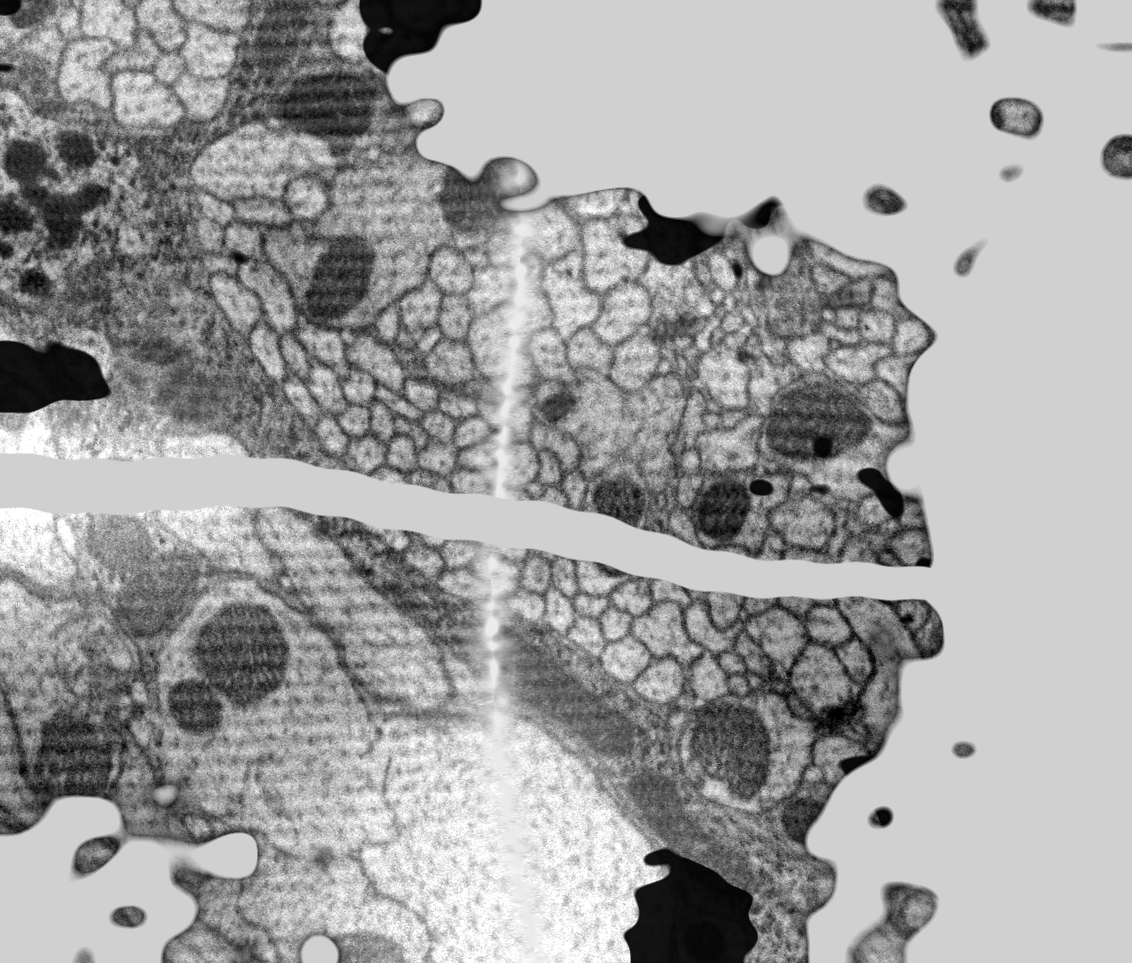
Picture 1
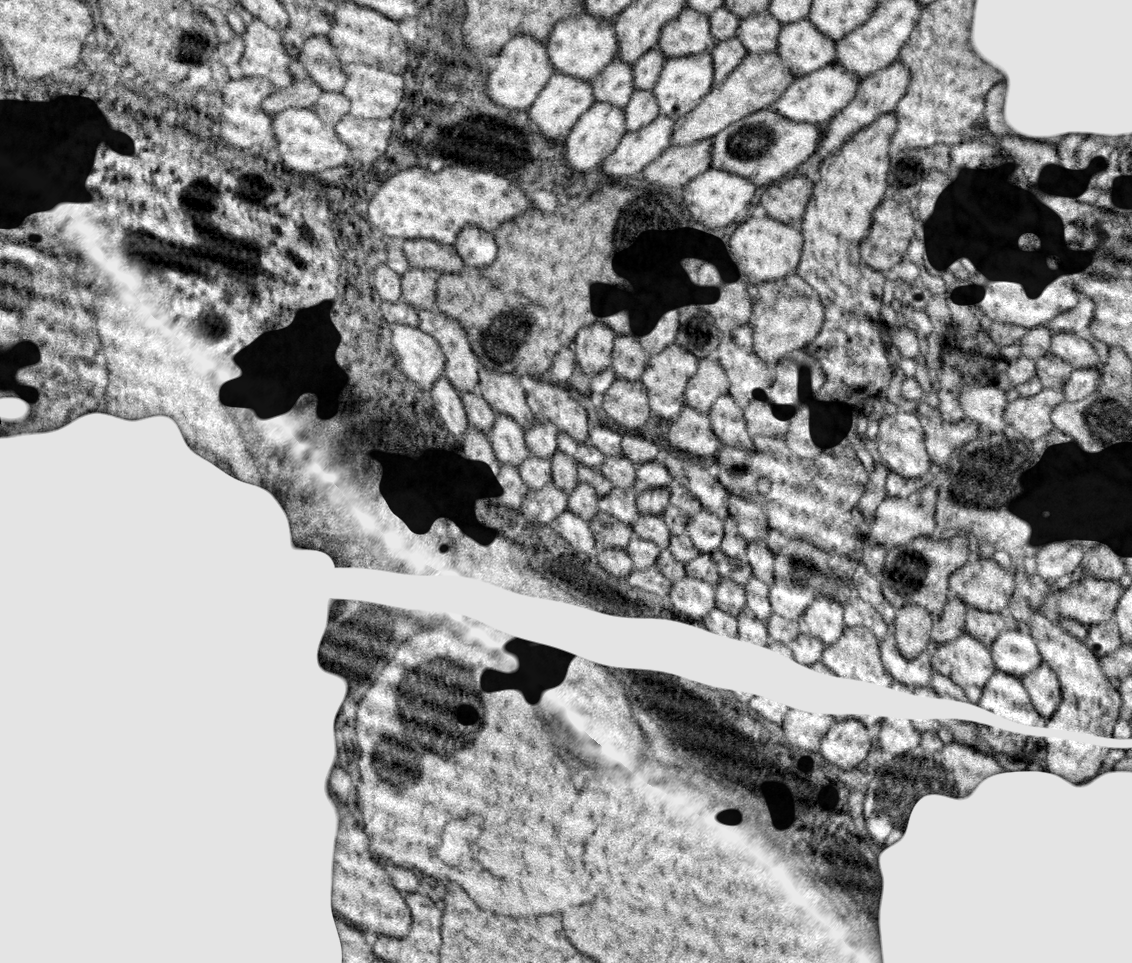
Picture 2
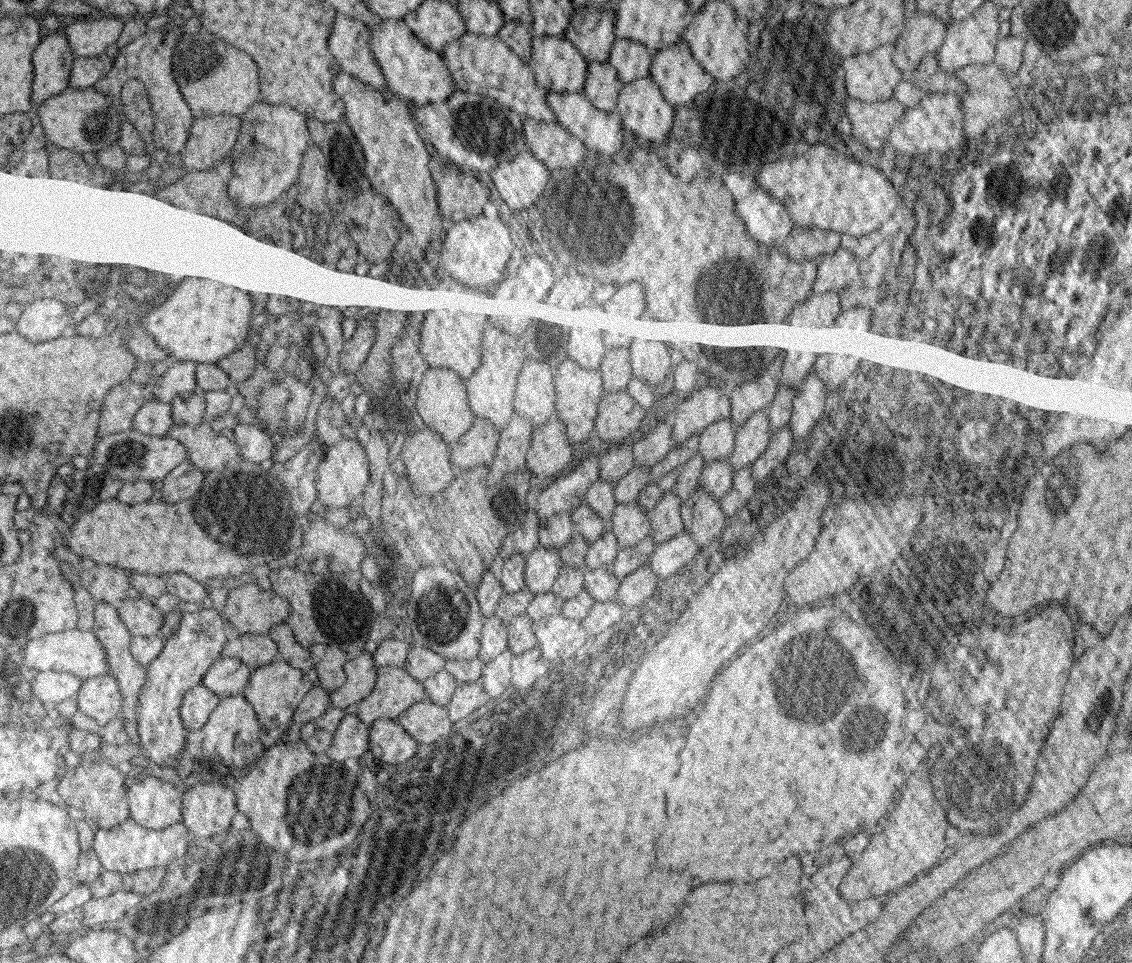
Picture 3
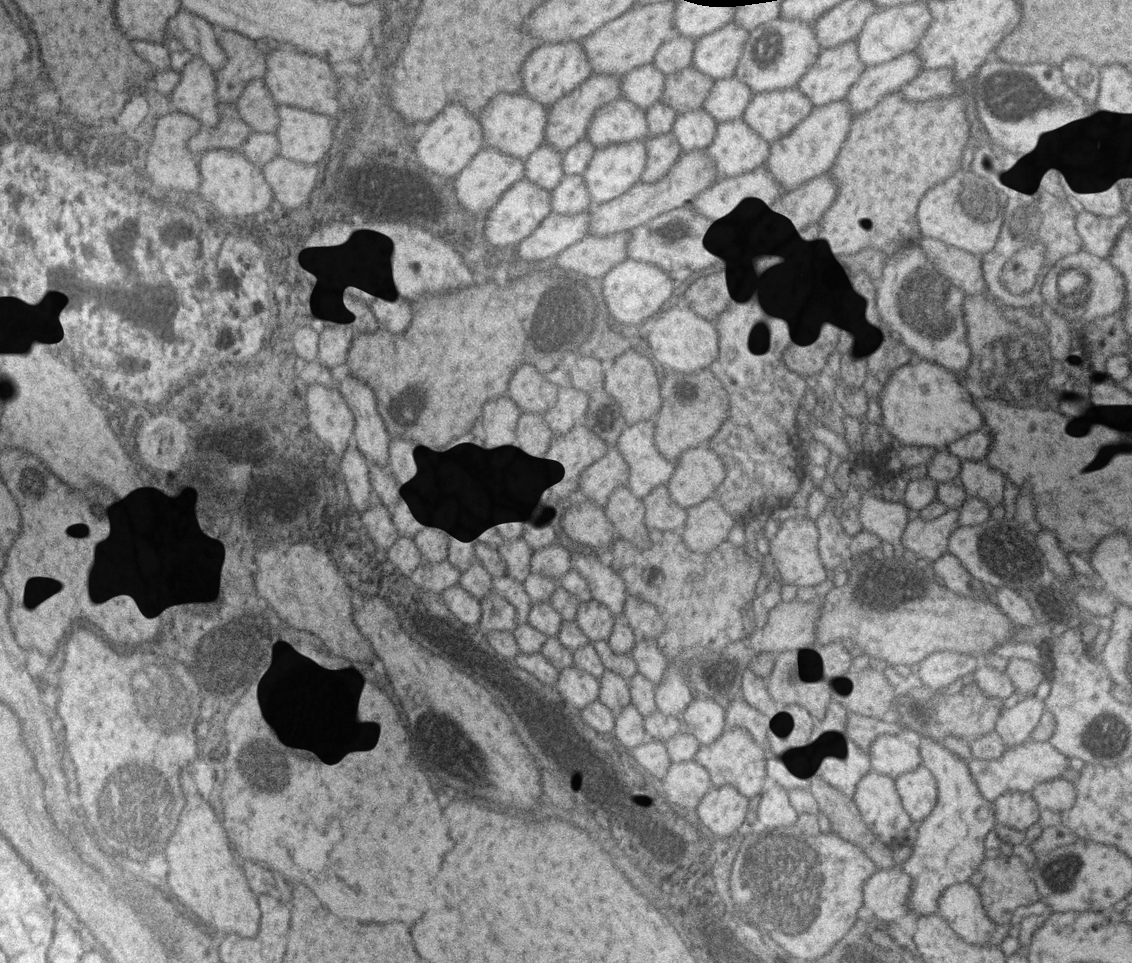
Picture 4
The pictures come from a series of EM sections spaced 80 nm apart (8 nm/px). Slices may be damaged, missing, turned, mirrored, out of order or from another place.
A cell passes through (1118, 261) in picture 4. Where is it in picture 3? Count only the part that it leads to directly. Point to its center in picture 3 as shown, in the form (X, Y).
(52, 61)

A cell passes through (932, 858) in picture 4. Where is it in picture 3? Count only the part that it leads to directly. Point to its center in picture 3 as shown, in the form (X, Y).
(196, 643)

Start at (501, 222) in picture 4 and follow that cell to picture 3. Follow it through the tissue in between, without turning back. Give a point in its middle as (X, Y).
(642, 109)

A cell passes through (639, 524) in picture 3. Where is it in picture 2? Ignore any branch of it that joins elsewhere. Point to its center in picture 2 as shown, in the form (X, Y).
(620, 502)

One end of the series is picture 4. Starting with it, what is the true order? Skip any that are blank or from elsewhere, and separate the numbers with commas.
4, 2, 1, 3

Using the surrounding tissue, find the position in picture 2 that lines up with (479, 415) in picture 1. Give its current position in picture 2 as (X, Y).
(654, 452)

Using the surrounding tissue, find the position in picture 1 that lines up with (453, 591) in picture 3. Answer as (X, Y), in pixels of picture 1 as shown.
(607, 475)

